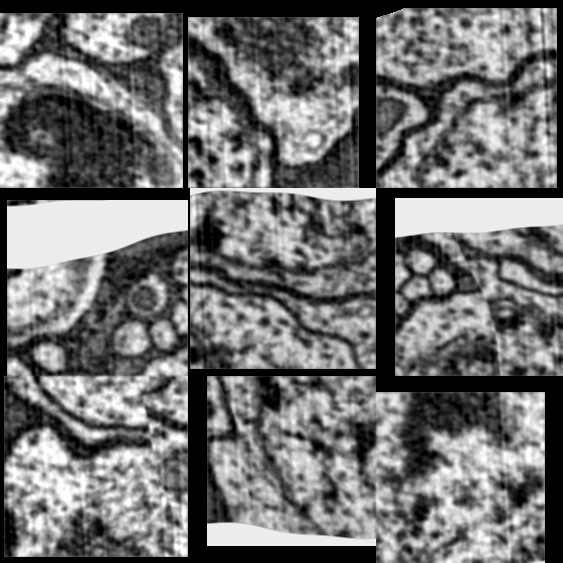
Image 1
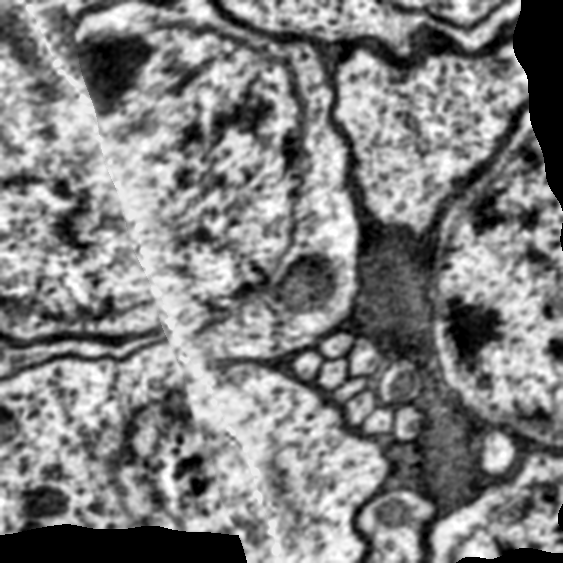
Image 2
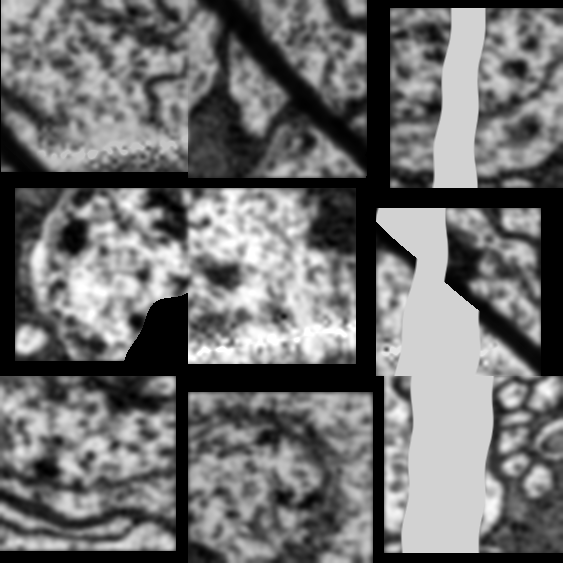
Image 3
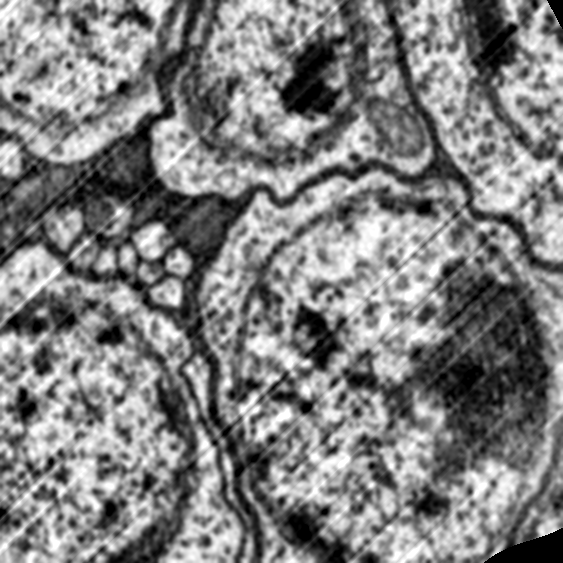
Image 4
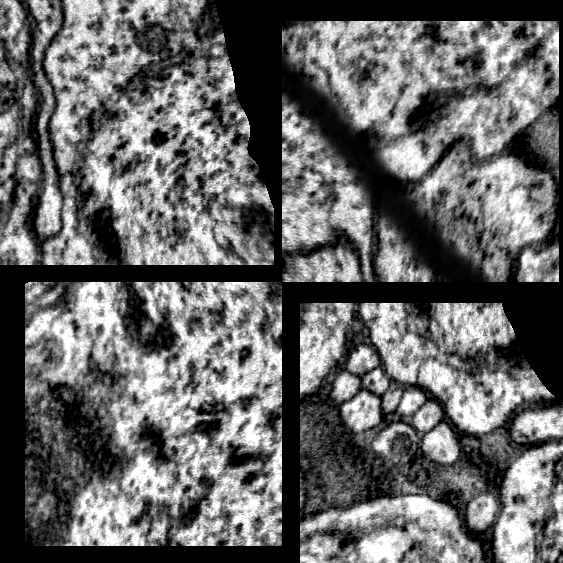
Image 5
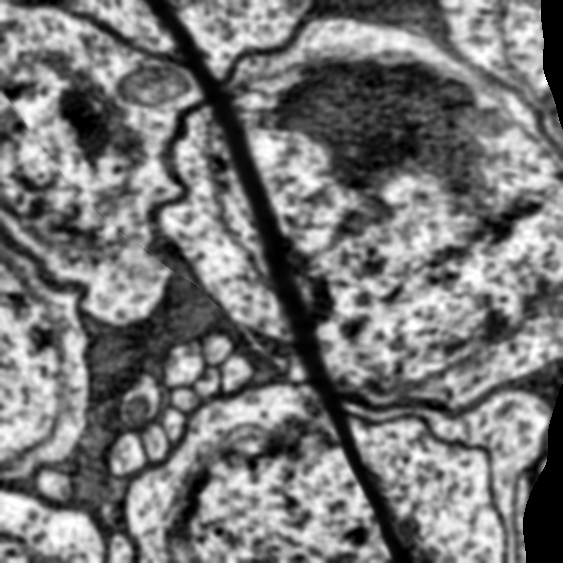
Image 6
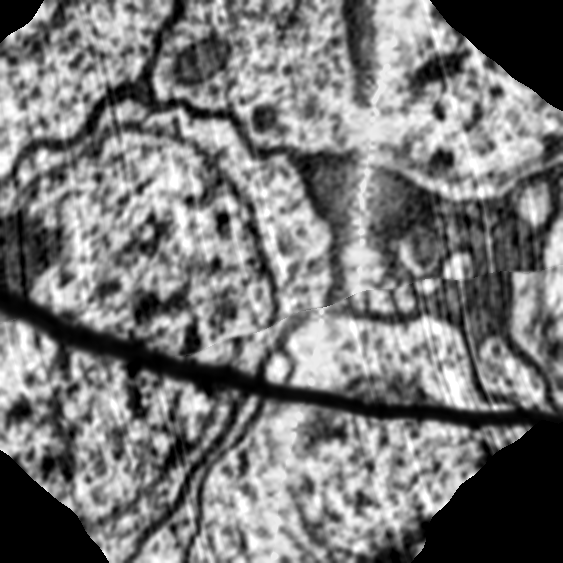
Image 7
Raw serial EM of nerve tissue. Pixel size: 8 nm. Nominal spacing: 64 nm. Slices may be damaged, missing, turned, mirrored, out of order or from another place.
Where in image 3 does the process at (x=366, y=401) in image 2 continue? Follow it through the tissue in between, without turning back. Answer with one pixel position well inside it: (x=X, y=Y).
(x=506, y=442)

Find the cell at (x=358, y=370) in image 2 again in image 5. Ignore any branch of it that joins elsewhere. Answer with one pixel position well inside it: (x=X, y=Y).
(x=361, y=412)

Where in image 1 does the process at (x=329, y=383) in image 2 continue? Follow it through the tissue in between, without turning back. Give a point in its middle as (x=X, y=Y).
(x=417, y=288)

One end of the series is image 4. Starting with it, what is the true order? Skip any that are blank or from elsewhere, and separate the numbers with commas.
4, 6, 5, 1, 7, 3, 2

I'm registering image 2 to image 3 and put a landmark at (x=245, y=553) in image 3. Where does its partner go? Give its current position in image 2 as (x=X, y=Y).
(x=256, y=562)

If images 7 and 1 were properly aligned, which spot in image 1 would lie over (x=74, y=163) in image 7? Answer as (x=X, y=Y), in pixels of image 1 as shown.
(x=515, y=96)

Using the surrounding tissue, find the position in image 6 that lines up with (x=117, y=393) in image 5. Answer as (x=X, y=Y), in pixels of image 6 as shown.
(x=435, y=179)

